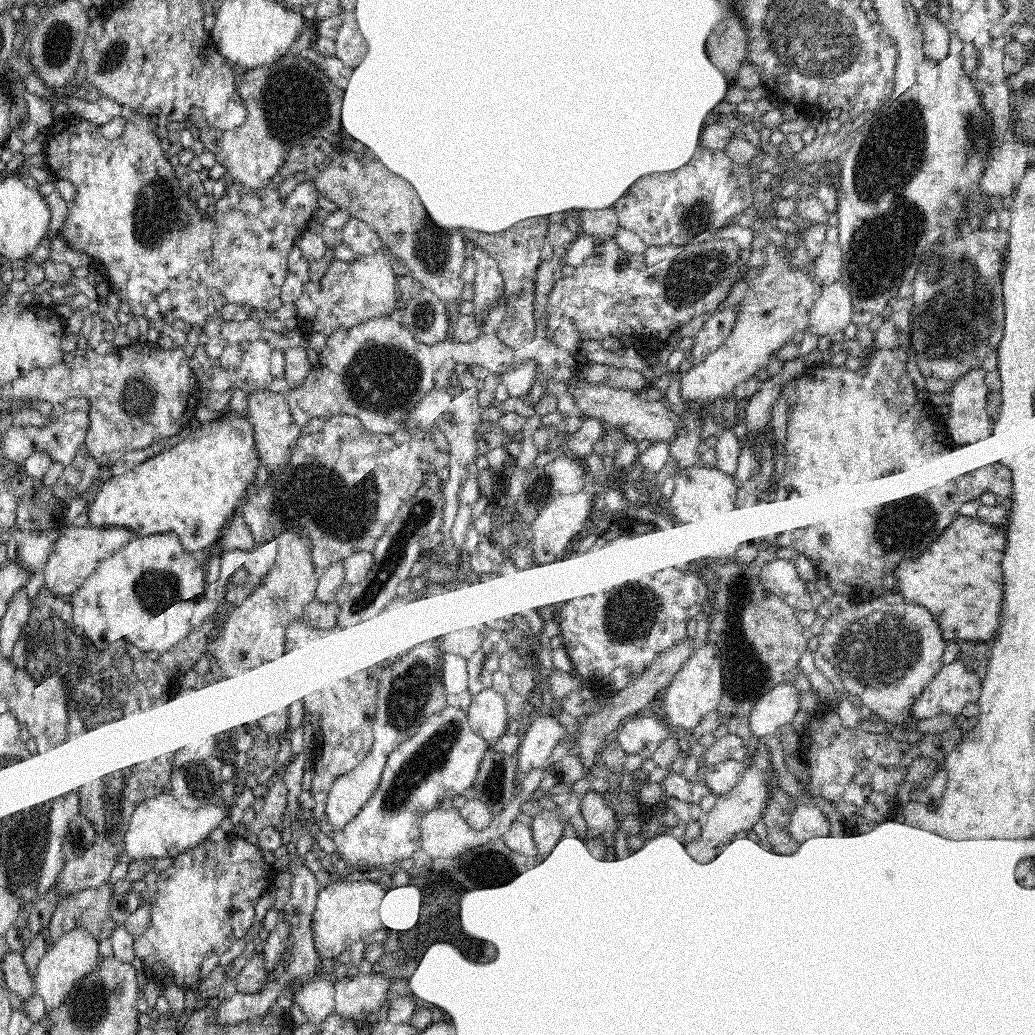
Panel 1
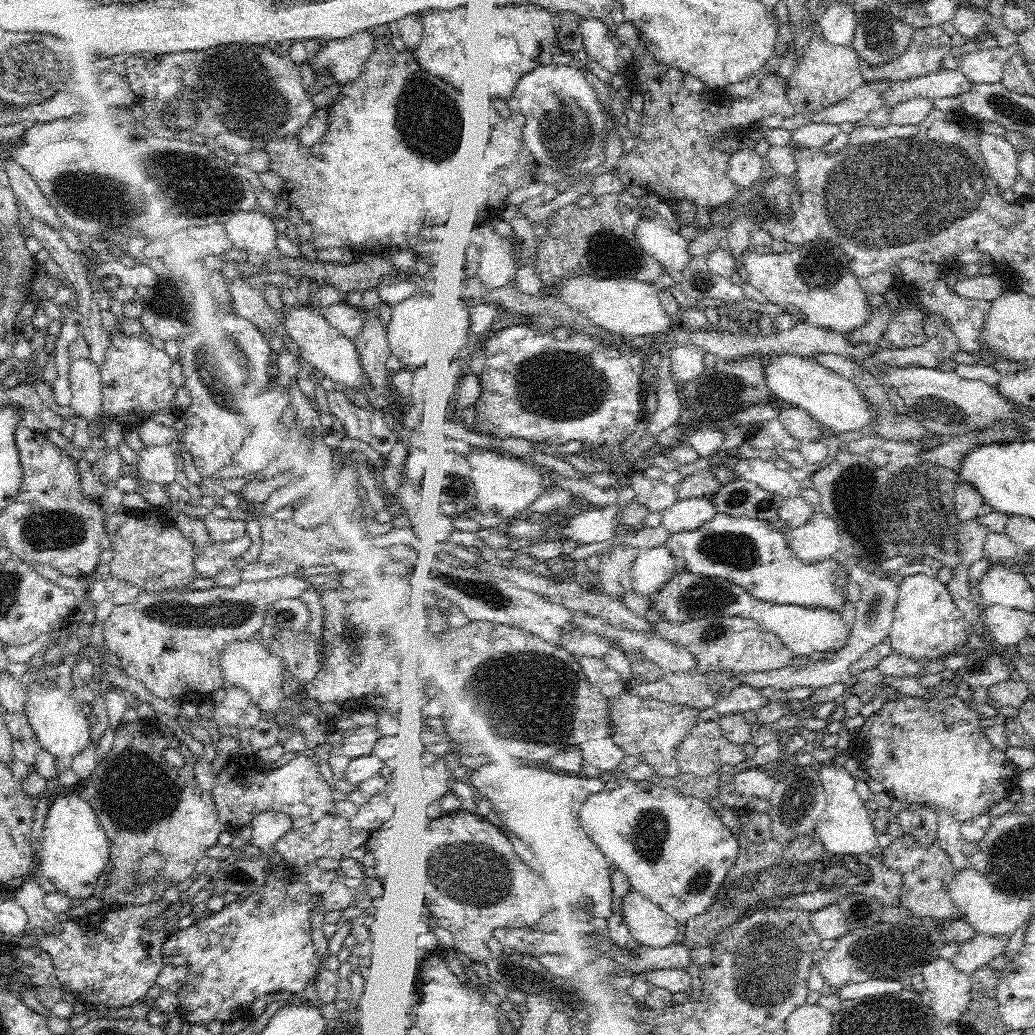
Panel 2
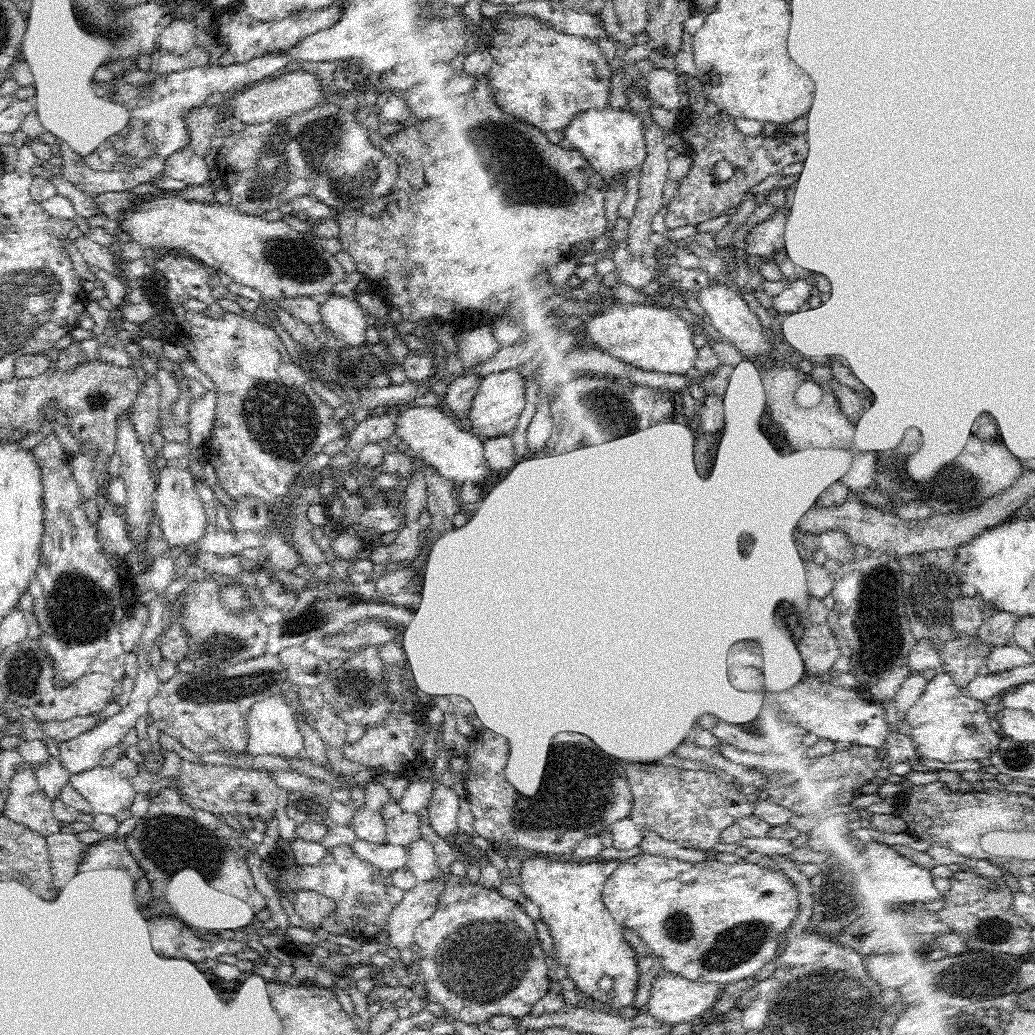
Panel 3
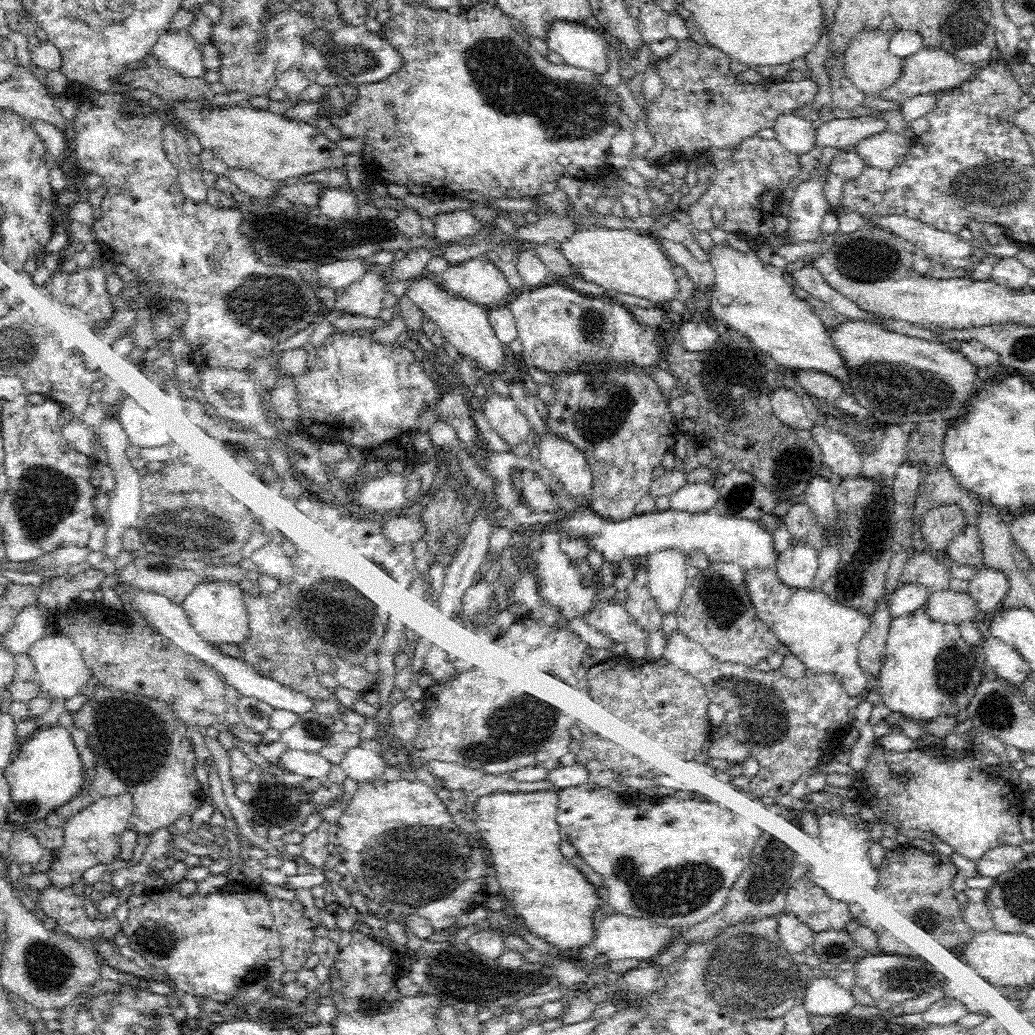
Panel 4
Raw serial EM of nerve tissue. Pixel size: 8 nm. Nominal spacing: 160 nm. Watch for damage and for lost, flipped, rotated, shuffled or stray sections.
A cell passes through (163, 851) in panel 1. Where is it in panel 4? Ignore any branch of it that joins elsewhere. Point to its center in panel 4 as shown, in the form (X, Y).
(845, 853)

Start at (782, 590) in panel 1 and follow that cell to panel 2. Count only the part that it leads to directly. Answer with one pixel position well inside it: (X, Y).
(497, 270)

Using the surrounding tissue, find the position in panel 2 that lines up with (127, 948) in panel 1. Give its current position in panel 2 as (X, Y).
(967, 825)

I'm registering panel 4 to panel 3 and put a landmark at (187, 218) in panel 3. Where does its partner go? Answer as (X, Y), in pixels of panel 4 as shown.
(164, 89)

